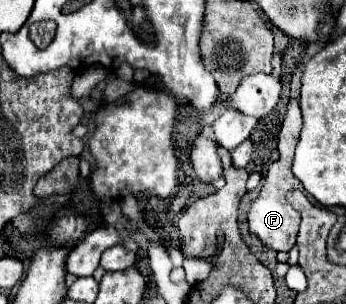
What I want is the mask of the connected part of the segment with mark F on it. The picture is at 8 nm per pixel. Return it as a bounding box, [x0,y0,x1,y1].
[247,100,303,252]

